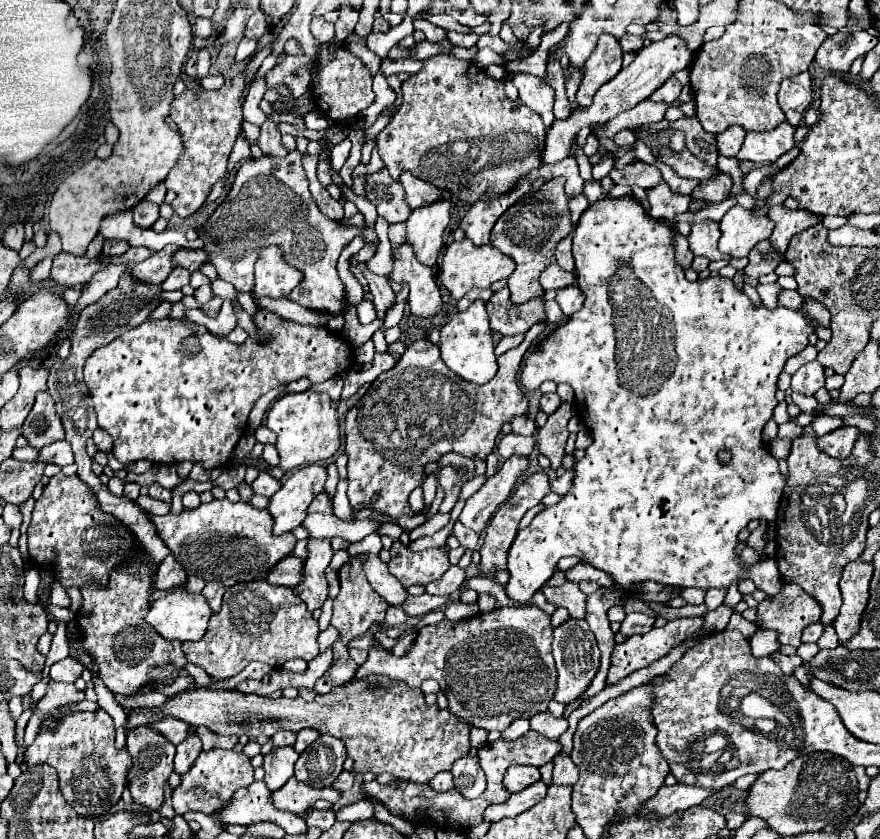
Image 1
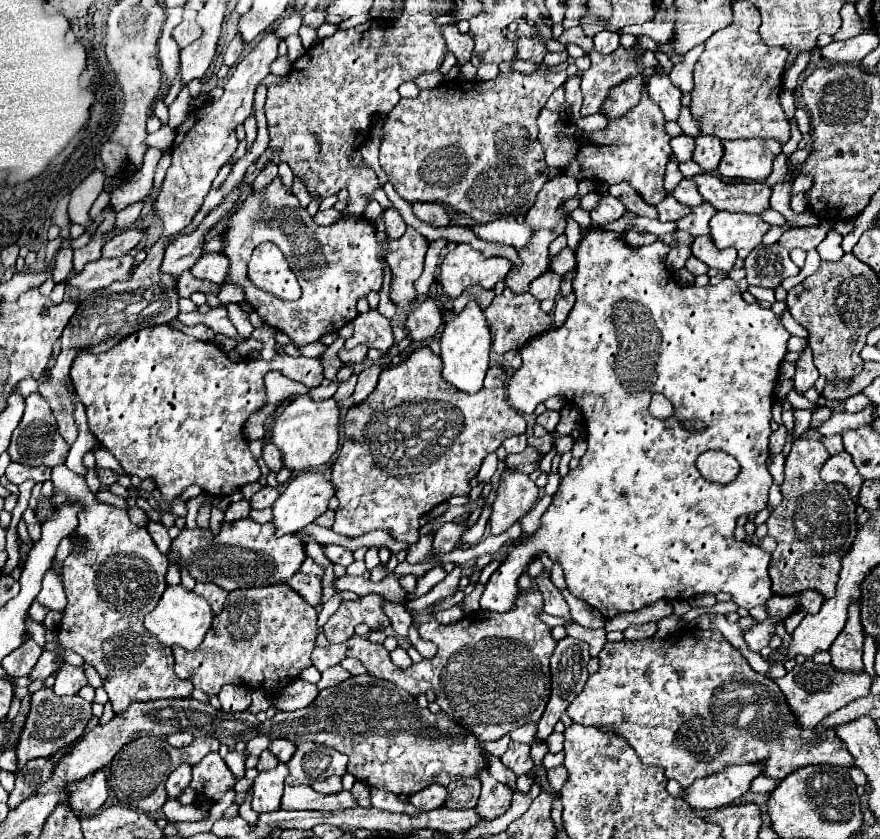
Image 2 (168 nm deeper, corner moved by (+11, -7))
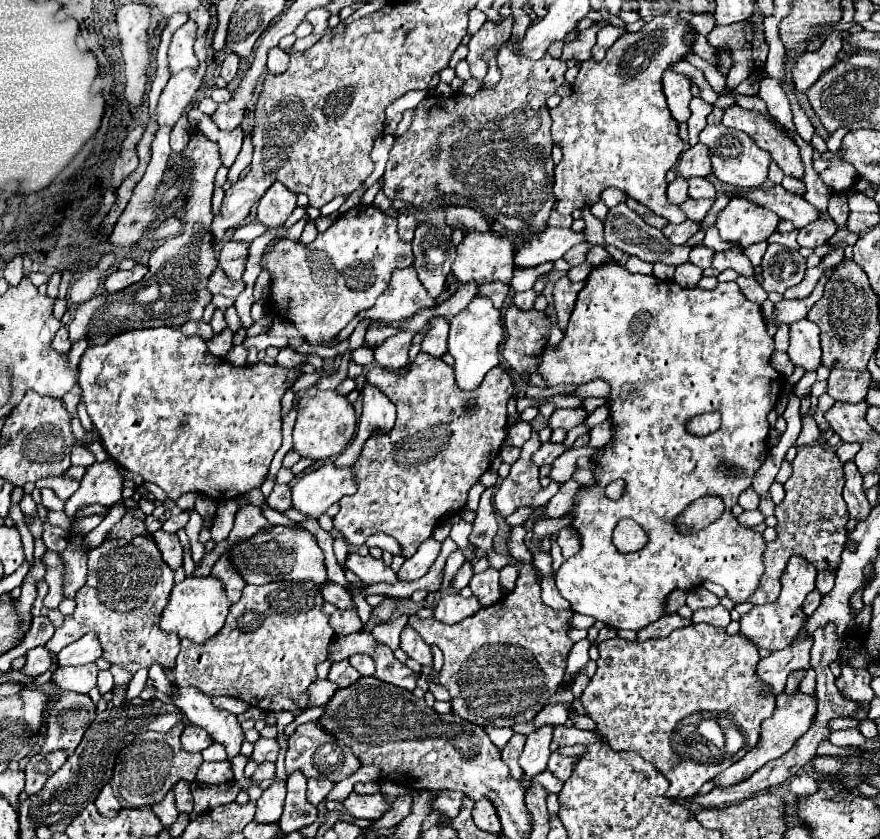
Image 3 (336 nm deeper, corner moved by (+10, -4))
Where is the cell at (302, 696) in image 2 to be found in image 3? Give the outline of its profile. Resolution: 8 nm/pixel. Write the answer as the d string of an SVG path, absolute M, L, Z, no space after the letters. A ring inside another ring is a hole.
M317 680L315 686L309 688L309 700L313 706L325 706L337 690L339 690L339 686L333 684L331 680Z

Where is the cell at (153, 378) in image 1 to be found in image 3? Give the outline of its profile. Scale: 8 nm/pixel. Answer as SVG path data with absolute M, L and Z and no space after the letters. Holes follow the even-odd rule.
M147 328L147 330L133 330L133 332L117 334L115 338L111 338L111 340L109 340L107 344L103 344L103 346L89 346L89 348L85 350L81 362L79 362L79 380L81 380L81 390L83 390L81 398L83 398L85 406L87 406L87 414L89 414L89 418L93 420L93 426L97 428L97 434L99 434L99 438L101 438L101 444L105 446L105 450L109 452L109 456L111 456L119 466L123 466L123 468L129 470L129 472L135 472L135 474L143 476L147 482L157 484L159 488L163 488L163 490L167 492L167 498L171 498L171 500L177 500L177 498L179 498L181 494L185 494L185 492L199 492L199 494L205 494L205 496L209 496L209 498L213 498L213 500L231 500L231 498L243 496L243 494L247 494L249 490L259 488L259 486L263 484L263 480L265 480L265 476L267 476L267 472L269 472L269 464L271 464L275 452L277 452L279 446L281 446L281 398L283 398L285 390L287 390L287 388L293 384L293 380L297 378L297 370L299 370L299 368L301 368L301 366L287 370L287 368L281 368L281 366L277 366L277 364L275 364L275 366L269 366L269 364L263 364L263 362L259 362L259 364L255 364L255 366L233 366L233 364L229 364L229 362L226 362L223 358L211 356L205 342L193 340L192 336L183 334L179 328L177 328L177 330L173 330L173 328Z

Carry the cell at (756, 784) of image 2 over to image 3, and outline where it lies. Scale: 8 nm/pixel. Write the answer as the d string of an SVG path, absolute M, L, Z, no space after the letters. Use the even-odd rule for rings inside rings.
M809 774L796 776L789 784L789 789L798 796L808 796L818 791L815 778Z

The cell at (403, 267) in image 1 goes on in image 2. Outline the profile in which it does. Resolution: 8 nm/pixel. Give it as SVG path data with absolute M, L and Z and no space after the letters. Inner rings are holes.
M430 297L418 303L416 319L406 319L406 331L414 341L426 341L434 337L440 325L442 325L442 315Z

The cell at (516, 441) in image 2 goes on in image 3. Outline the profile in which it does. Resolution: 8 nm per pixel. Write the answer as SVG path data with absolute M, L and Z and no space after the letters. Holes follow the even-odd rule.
M505 446L503 450L501 450L501 454L499 454L499 458L501 458L501 462L505 462L505 464L515 464L517 460L519 460L519 454L521 454L521 448L513 448L513 446Z

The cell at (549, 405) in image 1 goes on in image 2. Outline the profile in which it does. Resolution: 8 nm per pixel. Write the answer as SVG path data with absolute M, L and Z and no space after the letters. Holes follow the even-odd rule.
M544 411L542 415L538 415L538 423L546 429L546 431L554 431L556 429L556 425L558 425L558 419L560 419L560 413L558 411Z

